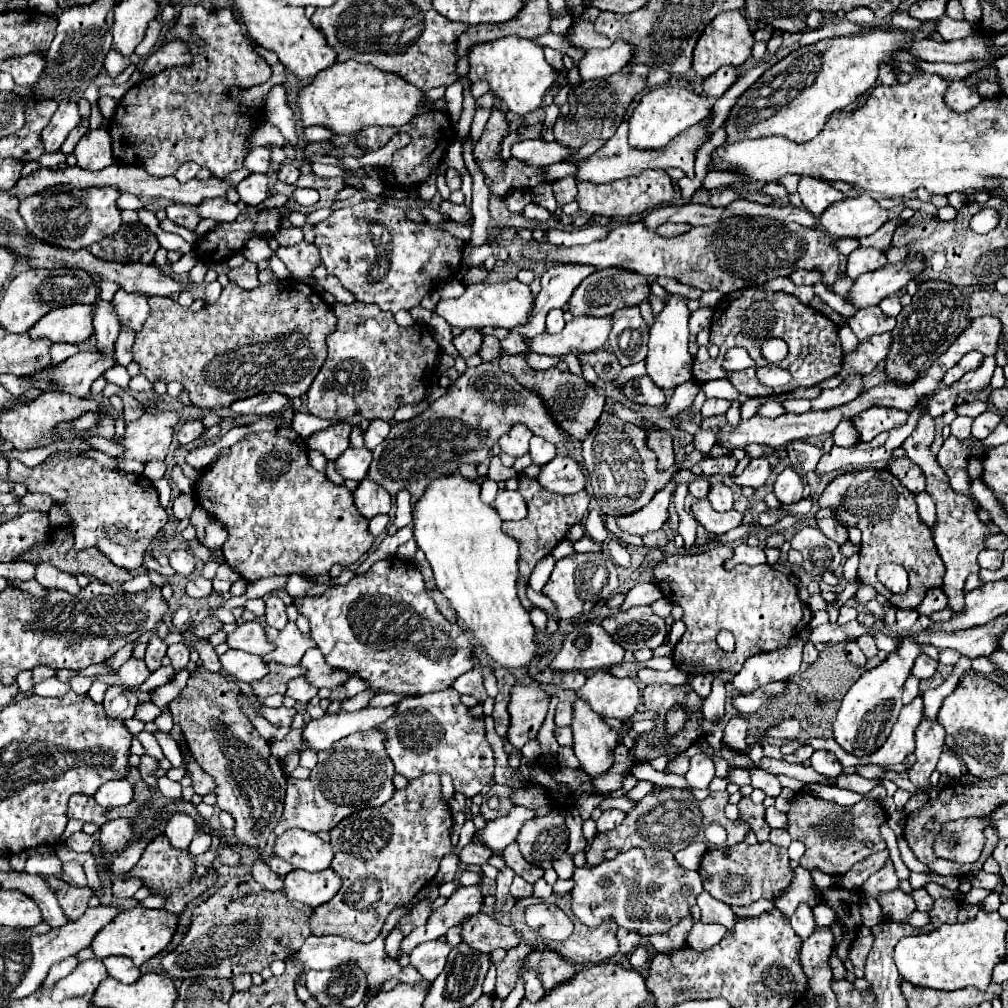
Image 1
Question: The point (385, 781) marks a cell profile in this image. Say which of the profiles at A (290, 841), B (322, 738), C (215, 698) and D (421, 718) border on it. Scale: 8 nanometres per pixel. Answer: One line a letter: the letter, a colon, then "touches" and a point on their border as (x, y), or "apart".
A: touches (300, 829)
B: touches (347, 736)
C: touches (283, 803)
D: touches (386, 750)

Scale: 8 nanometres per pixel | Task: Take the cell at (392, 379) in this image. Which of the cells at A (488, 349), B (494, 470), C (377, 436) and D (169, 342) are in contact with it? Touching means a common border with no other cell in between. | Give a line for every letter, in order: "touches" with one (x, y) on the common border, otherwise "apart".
A: apart
B: apart
C: touches (380, 418)
D: touches (326, 348)

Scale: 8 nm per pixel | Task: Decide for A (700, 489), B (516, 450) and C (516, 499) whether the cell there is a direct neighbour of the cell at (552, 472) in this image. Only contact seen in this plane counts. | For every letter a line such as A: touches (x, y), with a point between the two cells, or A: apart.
A: apart
B: apart
C: apart

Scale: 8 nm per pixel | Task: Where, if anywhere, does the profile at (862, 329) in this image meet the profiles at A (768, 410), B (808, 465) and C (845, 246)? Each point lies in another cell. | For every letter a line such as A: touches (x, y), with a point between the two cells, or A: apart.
A: apart
B: apart
C: apart

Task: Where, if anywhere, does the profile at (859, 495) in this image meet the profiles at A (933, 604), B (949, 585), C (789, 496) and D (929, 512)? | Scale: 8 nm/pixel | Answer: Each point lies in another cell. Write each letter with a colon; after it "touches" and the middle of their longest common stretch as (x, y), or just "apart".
A: touches (926, 594)
B: touches (939, 556)
C: apart
D: touches (919, 513)

